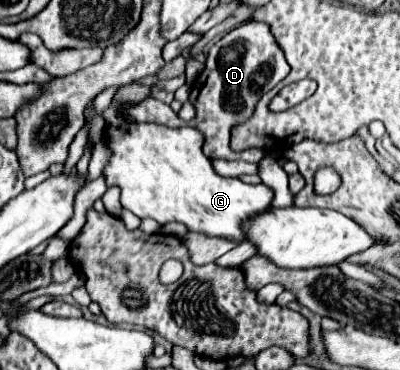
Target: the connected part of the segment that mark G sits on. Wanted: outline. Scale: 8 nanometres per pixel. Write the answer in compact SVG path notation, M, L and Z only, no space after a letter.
M112 105L104 113L108 121L106 135L112 141L112 157L104 175L108 185L120 185L122 205L140 219L152 217L160 225L178 221L190 231L244 243L246 219L272 209L272 189L264 183L252 185L234 177L216 175L210 159L202 151L204 137L200 131L192 127L170 129L156 123L134 123L124 117L126 107Z

